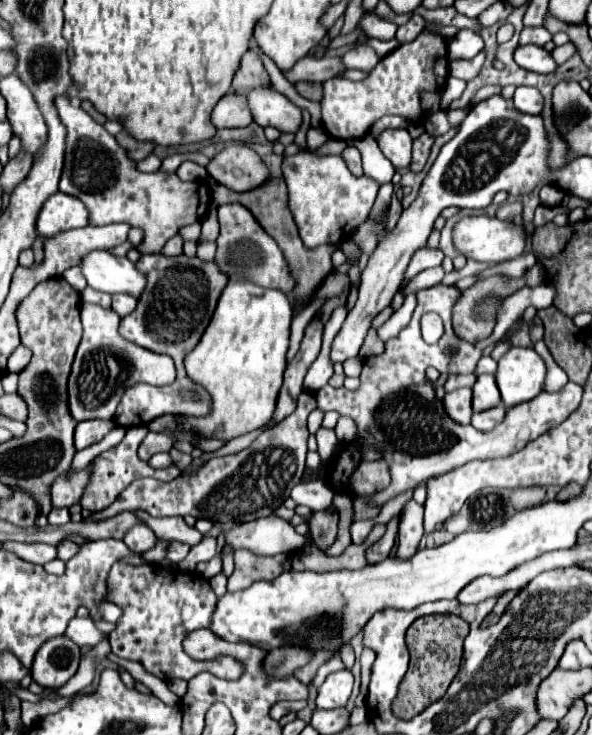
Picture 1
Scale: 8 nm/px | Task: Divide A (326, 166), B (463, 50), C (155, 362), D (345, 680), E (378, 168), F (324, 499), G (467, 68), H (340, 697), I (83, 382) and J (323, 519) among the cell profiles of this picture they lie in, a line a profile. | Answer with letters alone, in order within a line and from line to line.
A
B
C I
D H
E
F
G
J

